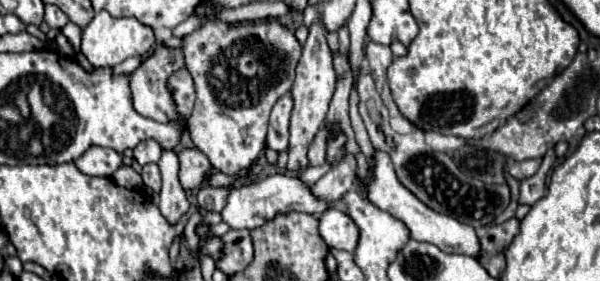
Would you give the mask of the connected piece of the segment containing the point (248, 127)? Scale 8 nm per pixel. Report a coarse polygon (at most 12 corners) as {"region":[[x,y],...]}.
{"region":[[274,18],[184,36],[186,128],[218,172],[250,168],[302,46]]}

